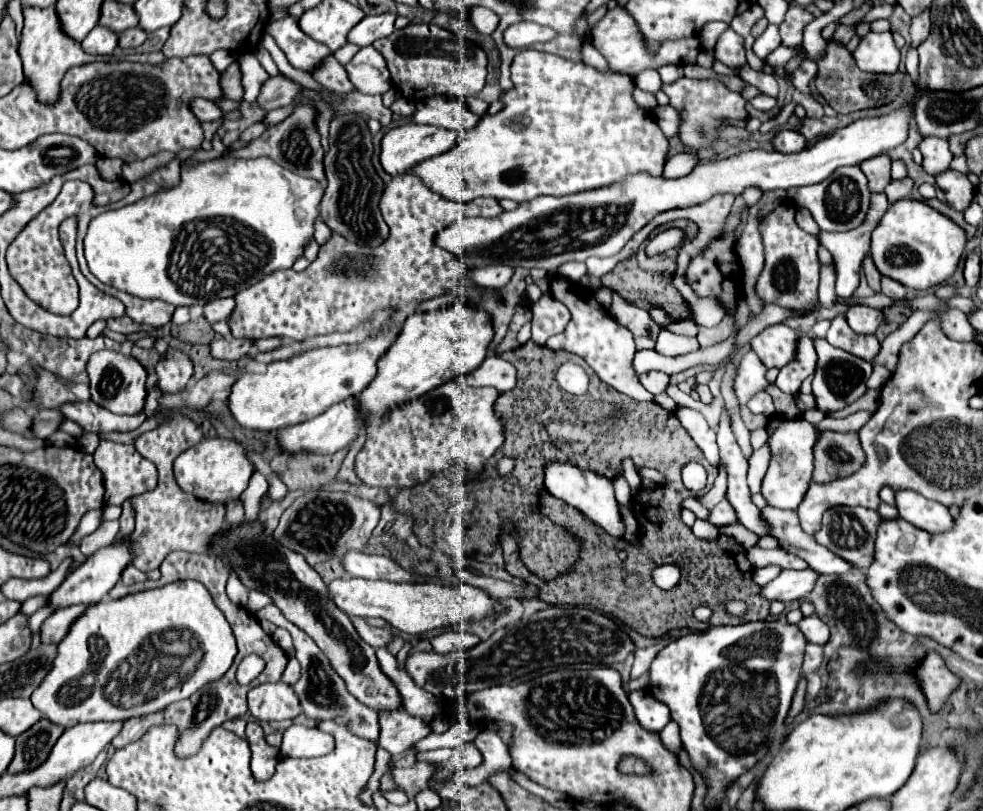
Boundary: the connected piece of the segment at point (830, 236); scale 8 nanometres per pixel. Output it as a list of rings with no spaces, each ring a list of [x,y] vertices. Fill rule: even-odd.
[[[872,195],[872,211],[868,211],[868,217],[864,219],[864,225],[860,229],[848,233],[820,233],[822,245],[832,253],[836,263],[836,295],[840,299],[850,299],[854,295],[860,283],[860,265],[864,255],[868,253],[870,233],[886,209],[886,195]]]

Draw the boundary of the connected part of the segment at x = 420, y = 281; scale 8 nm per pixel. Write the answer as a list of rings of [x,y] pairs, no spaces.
[[[404,173],[396,175],[386,185],[380,199],[380,211],[390,227],[390,237],[384,245],[366,249],[344,241],[340,235],[332,235],[330,241],[320,247],[318,259],[302,273],[292,269],[276,271],[252,285],[252,289],[236,293],[236,307],[228,317],[232,337],[290,337],[294,341],[304,341],[334,331],[350,331],[358,323],[370,319],[376,309],[384,307],[396,309],[390,323],[402,325],[420,301],[440,297],[458,285],[470,285],[466,281],[468,267],[456,261],[452,253],[436,249],[436,233],[454,223],[460,215],[496,217],[502,213],[502,207],[496,199],[488,197],[464,205],[444,201],[444,197],[424,189],[416,177]]]

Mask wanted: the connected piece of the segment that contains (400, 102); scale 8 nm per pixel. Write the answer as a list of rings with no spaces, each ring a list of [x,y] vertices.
[[[398,97],[398,99],[390,105],[390,111],[396,113],[396,115],[404,115],[404,117],[408,117],[408,115],[414,113],[414,103],[408,101],[408,99],[404,99],[404,97]]]

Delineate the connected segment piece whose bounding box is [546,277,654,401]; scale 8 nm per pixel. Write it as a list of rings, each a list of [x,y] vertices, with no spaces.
[[[554,277],[550,281],[550,291],[552,291],[552,297],[562,301],[570,313],[572,313],[572,319],[568,323],[568,327],[564,329],[564,333],[556,335],[556,337],[550,337],[548,339],[548,347],[550,349],[562,349],[562,351],[568,351],[568,353],[574,353],[574,355],[580,355],[594,371],[596,375],[608,383],[610,387],[614,387],[616,391],[632,397],[634,401],[654,401],[654,395],[648,393],[636,373],[634,373],[634,367],[632,367],[632,359],[634,359],[634,341],[632,341],[632,333],[628,329],[624,329],[622,325],[618,325],[608,309],[604,309],[594,297],[592,293],[586,289],[586,287],[580,287],[578,283],[574,281],[564,281],[562,277]]]

